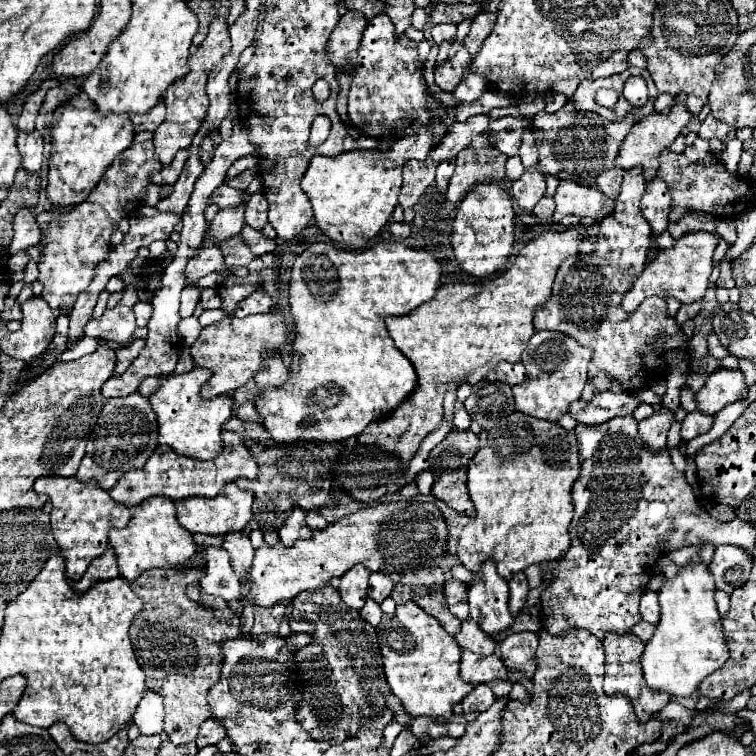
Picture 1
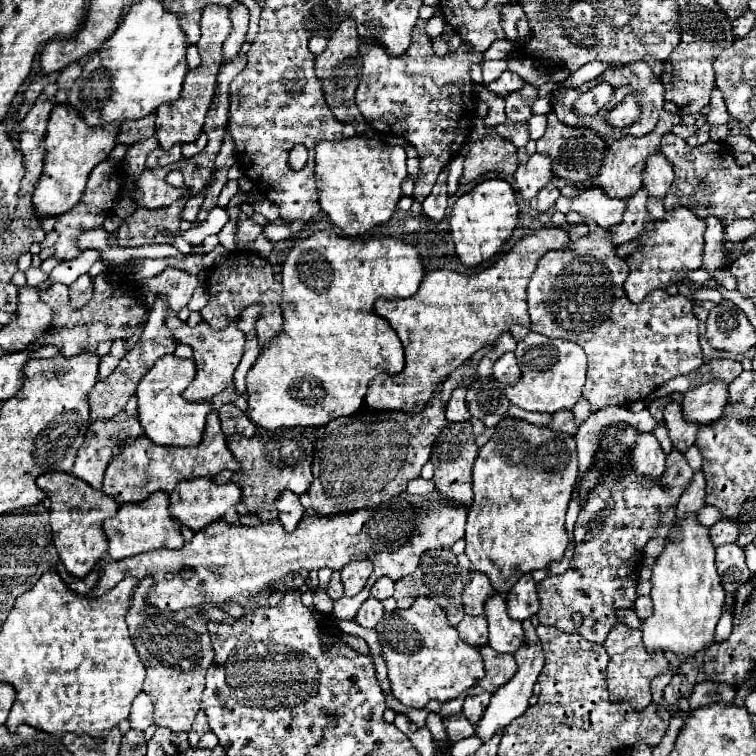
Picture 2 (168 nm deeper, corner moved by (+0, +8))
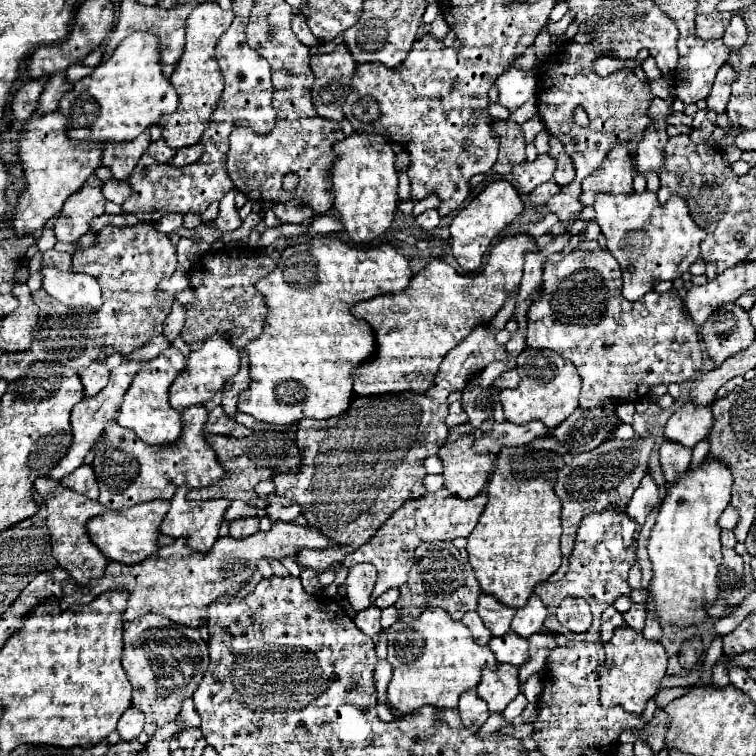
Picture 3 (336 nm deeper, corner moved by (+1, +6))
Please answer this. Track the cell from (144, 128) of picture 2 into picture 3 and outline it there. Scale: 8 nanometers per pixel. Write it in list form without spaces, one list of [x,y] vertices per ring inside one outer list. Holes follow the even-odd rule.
[[[146,129],[138,139],[132,139],[130,143],[106,143],[102,165],[110,167],[114,173],[114,179],[128,179],[138,159],[146,153],[150,145],[150,129]]]

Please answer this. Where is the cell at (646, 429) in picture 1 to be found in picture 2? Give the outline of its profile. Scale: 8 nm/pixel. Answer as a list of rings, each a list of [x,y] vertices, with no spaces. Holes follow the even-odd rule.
[[[653,433],[639,435],[633,449],[633,467],[641,477],[651,477],[655,483],[665,471],[665,453]]]

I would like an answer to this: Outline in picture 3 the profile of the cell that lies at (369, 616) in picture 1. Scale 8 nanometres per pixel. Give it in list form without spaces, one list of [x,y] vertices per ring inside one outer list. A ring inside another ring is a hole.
[[[372,605],[368,611],[358,611],[354,617],[354,623],[360,631],[364,631],[366,635],[374,637],[376,633],[380,633],[380,609],[376,605]]]

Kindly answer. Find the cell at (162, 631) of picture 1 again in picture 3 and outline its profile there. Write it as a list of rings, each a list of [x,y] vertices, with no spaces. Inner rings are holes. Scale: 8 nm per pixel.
[[[142,615],[134,621],[124,623],[124,655],[122,655],[122,665],[132,681],[134,693],[132,693],[132,705],[138,707],[146,715],[144,731],[152,737],[160,727],[170,723],[178,713],[184,703],[184,699],[192,697],[194,689],[202,681],[202,675],[206,673],[208,667],[208,645],[200,637],[198,627],[186,627],[180,623],[174,623],[172,619],[166,619],[162,615]]]

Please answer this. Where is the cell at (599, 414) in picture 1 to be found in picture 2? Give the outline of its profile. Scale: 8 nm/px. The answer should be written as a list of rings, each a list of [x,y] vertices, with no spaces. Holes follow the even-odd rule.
[[[559,411],[559,413],[553,413],[551,415],[551,421],[547,423],[547,427],[551,431],[559,431],[559,433],[575,433],[577,431],[577,425],[573,421],[573,413],[571,411]]]

